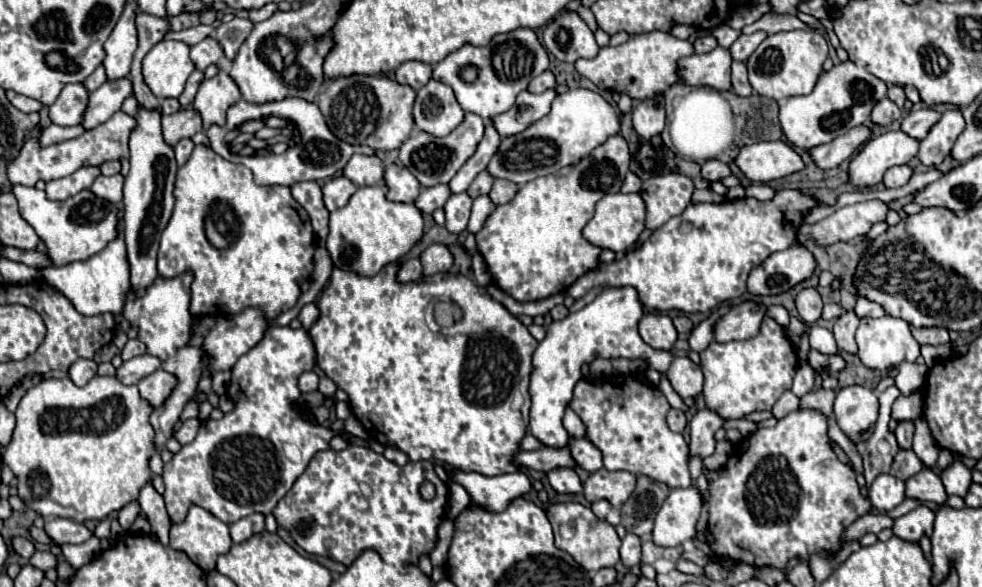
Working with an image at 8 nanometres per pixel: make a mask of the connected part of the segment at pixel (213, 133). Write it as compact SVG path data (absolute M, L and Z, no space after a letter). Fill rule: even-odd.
M286 98L286 100L278 100L278 102L270 102L270 104L250 104L246 100L236 102L230 110L228 110L228 122L226 126L212 126L206 136L210 138L210 146L216 154L220 154L222 158L236 162L236 164L244 164L246 168L252 170L254 174L254 182L258 186L292 186L296 182L302 180L328 180L332 176L336 176L346 162L352 158L352 154L366 154L366 156L374 156L376 150L366 148L366 146L350 146L342 140L338 140L324 122L324 116L320 112L320 108L308 100L302 98ZM268 116L278 116L278 118L286 118L292 120L300 132L300 142L290 146L284 154L274 154L274 152L258 152L254 156L240 156L240 154L232 154L228 144L226 144L226 134L230 130L240 128L240 124L248 122L248 120L266 120Z

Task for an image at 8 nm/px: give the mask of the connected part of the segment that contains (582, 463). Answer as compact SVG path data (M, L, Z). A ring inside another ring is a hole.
M574 438L570 444L570 452L580 468L584 468L588 472L596 472L602 468L602 452L598 452L598 448L594 448L594 444L590 444L590 440Z

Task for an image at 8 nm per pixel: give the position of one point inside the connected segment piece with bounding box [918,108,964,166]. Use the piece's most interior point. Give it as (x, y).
(936, 146)

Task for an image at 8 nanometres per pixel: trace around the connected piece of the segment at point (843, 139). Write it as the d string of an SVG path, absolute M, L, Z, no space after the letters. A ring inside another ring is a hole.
M858 126L858 128L852 128L850 132L838 136L838 140L832 140L830 144L814 146L812 150L808 150L808 154L820 170L830 170L830 168L840 166L844 160L848 160L852 156L852 152L864 140L868 140L868 136L870 136L870 130L866 126Z

